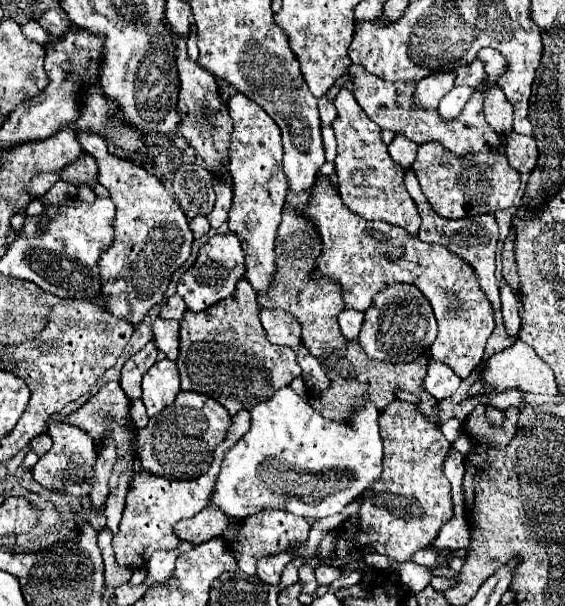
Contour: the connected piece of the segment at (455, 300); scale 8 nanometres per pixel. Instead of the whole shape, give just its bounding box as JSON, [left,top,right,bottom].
[304,177,494,377]

